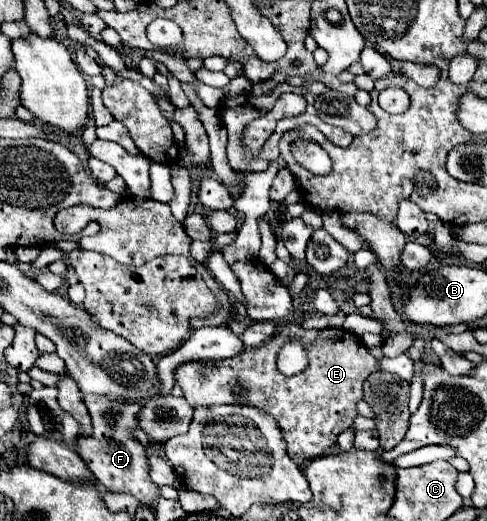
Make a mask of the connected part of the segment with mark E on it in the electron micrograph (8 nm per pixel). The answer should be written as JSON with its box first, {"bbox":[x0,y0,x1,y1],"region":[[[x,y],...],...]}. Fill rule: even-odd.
{"bbox":[176,324,378,466],"region":[[[290,324],[266,344],[244,350],[230,360],[216,364],[192,362],[180,366],[180,370],[176,370],[176,384],[182,386],[184,398],[194,408],[238,404],[252,406],[274,416],[288,444],[288,456],[302,466],[320,454],[324,456],[336,444],[338,434],[352,426],[356,417],[356,402],[362,398],[362,384],[376,370],[378,360],[352,332],[342,328],[302,330],[296,324]],[[286,342],[302,342],[304,350],[308,350],[306,354],[310,364],[298,376],[284,376],[276,366],[278,348]]]}

